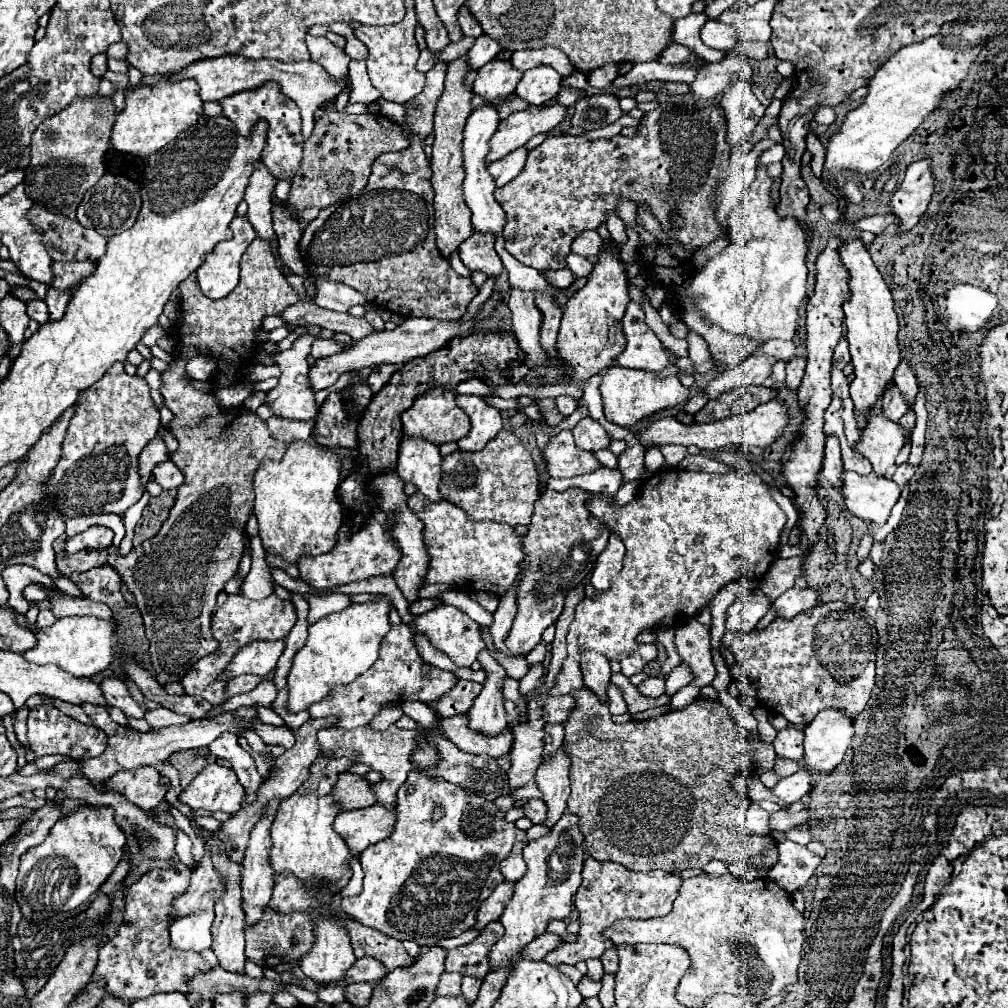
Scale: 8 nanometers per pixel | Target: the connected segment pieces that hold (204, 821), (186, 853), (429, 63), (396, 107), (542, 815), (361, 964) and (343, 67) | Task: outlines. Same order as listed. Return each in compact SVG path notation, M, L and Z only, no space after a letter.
M192 812L192 824L200 826L204 830L216 830L220 826L216 818L212 818L212 816L196 816L194 812Z
M176 828L176 852L178 852L178 858L186 864L186 866L194 866L192 864L192 840L188 838L188 834L184 834L180 828Z
M422 50L422 52L420 52L420 58L418 58L418 62L416 62L416 70L420 70L422 74L426 74L432 66L434 66L434 56L432 56L432 52L430 52L430 50Z
M380 97L377 102L381 107L380 114L382 114L382 116L386 116L386 118L396 122L398 125L402 126L402 124L404 124L405 110L403 105L395 102L389 102L383 97Z
M530 798L524 806L522 806L524 814L534 822L534 824L542 824L546 820L546 804L540 798Z
M360 958L346 974L346 980L342 982L342 986L348 986L352 982L378 982L380 978L384 978L386 970L384 966L380 966L380 962L376 962L376 958Z
M306 34L306 46L310 50L310 58L320 66L324 66L330 78L336 78L336 82L340 82L340 78L348 76L350 58L344 54L342 48L334 46L328 38Z

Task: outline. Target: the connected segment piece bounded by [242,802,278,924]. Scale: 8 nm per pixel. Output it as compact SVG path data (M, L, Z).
M272 802L264 818L252 828L250 844L242 864L244 866L242 868L242 906L246 912L248 924L254 924L260 918L262 908L270 902L270 896L272 896L274 874L268 866L268 850L272 846L268 838L268 828L274 820L276 808L278 808L278 802Z

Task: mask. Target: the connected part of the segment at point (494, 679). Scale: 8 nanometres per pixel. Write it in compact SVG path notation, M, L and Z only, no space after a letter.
M482 650L478 660L482 664L482 668L488 672L488 678L484 682L482 692L476 696L472 710L468 710L468 726L470 726L470 730L488 734L488 738L490 738L492 734L500 734L504 728L508 728L504 698L502 698L502 680L506 676L506 672L488 654L488 650Z

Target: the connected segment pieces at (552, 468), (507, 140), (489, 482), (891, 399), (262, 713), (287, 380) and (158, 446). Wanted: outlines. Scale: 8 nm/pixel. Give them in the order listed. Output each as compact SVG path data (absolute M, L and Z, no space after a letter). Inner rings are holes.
M562 430L548 442L548 448L544 448L544 464L552 478L572 478L600 468L592 452L580 450L574 444L570 430Z
M556 100L546 108L530 106L522 112L512 112L508 118L500 120L498 130L490 138L490 152L486 162L494 162L524 146L532 136L552 130L566 116L566 108Z
M500 430L496 438L480 452L456 450L442 460L440 494L444 500L460 506L472 520L504 522L508 526L530 524L534 502L538 498L538 472L530 452L510 430Z
M898 388L886 390L884 396L882 396L882 414L884 414L888 420L898 422L906 412L908 412L908 406L906 406L906 400L902 398L900 390L898 390Z
M254 706L256 708L256 712L258 712L258 718L262 720L262 722L266 722L266 724L274 724L274 726L284 726L284 720L278 716L278 714L274 714L274 710L270 710L270 708L264 708L264 706Z
M322 329L318 336L304 334L296 339L289 349L276 354L270 354L264 352L262 348L257 348L255 353L256 360L266 358L266 356L272 357L275 364L280 368L280 372L282 372L280 378L278 378L278 386L274 390L266 392L266 404L270 406L274 416L278 416L278 418L292 418L292 420L310 420L310 418L316 416L318 408L314 404L314 392L310 390L310 384L308 384L308 378L306 378L306 374L310 370L306 357L310 354L314 340L318 338L332 339L333 336L334 332L327 329Z
M156 436L154 440L150 440L142 454L140 454L140 474L142 474L142 486L148 482L152 466L156 466L156 462L168 460L168 448L164 444L164 440L160 436Z

